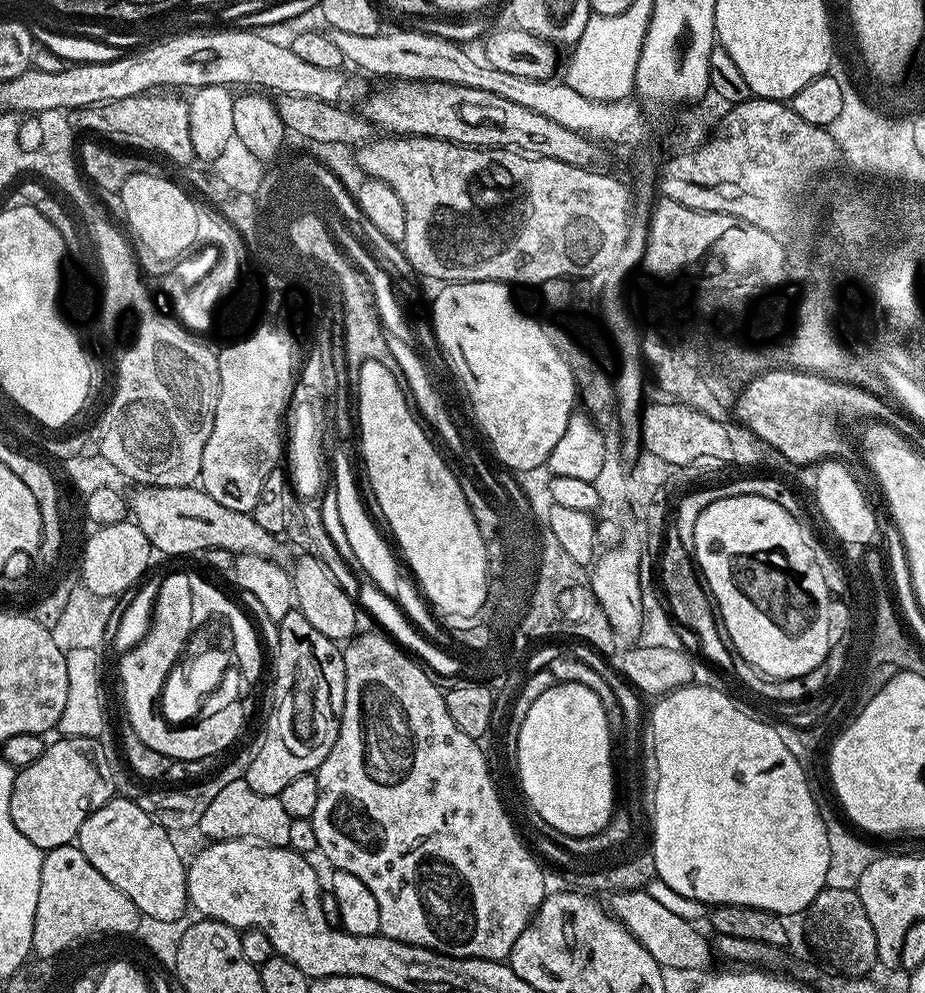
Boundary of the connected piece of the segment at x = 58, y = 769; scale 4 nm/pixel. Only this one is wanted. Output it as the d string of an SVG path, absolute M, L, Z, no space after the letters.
M65 736L45 747L42 758L38 762L30 762L30 766L19 769L15 773L10 794L10 818L34 846L42 850L66 846L73 843L80 835L82 822L94 810L101 808L108 800L113 799L112 768L108 765L108 756L100 748L95 748L93 741L87 736Z

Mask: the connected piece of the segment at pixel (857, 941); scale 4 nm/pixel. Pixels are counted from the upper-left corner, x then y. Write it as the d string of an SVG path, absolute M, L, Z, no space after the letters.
M824 887L808 907L806 919L808 936L812 939L813 946L829 960L827 963L837 973L867 977L871 973L868 971L877 967L874 926L870 926L870 918L866 918L866 909L855 890Z

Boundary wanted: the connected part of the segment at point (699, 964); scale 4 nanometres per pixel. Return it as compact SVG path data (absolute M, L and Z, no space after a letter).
M646 890L638 892L614 892L607 897L606 907L615 916L618 923L658 962L665 970L673 968L676 972L700 972L714 957L714 949L709 937L703 936L699 932L697 925L686 918L678 918L678 914L666 910L666 906L661 906Z

